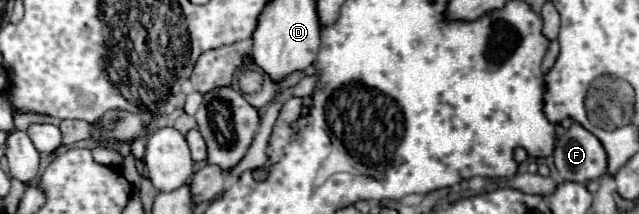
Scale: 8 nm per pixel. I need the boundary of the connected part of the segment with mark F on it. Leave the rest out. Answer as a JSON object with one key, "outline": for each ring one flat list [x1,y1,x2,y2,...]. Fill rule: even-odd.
{"outline":[[573,124,557,140,553,158,561,180,567,182,597,180,607,172,607,156,601,142,579,124]]}

